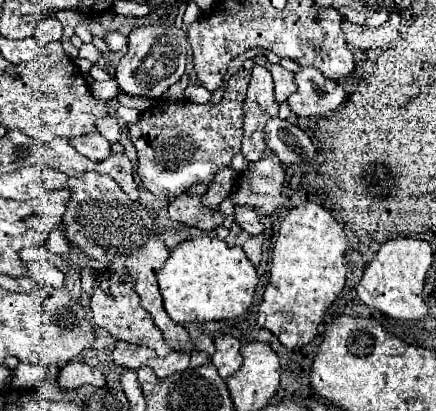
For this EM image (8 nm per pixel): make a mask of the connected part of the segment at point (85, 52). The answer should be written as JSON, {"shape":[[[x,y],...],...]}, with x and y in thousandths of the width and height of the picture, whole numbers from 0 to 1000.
{"shape":[[[188,107],[188,117],[183,117],[183,131],[179,131],[183,141],[197,141],[197,146],[206,146],[211,156],[234,136],[234,127],[216,112],[216,107]]]}

